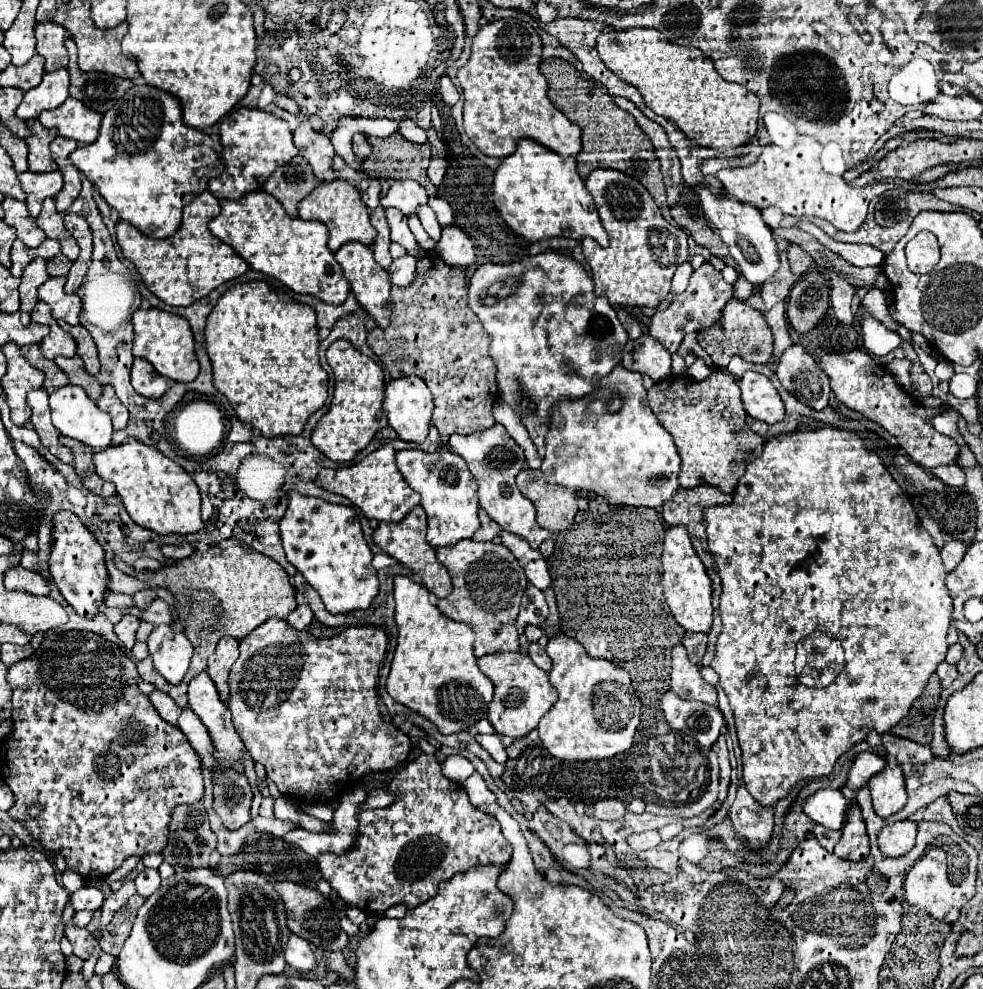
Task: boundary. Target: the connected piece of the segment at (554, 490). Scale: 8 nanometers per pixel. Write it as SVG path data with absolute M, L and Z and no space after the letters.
M522 470L516 476L516 486L536 506L536 522L540 528L562 532L574 522L578 512L574 492L544 482L540 470Z

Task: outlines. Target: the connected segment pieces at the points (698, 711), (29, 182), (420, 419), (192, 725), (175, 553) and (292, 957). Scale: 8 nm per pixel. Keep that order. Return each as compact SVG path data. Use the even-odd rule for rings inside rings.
M672 690L662 696L660 704L672 730L690 734L702 748L712 748L712 744L718 740L724 726L724 716L716 706L682 700Z
M26 170L26 172L18 174L18 180L20 180L24 192L28 194L26 204L28 204L32 218L36 218L40 214L44 198L54 198L62 190L62 174L58 170L46 172L46 174Z
M418 376L392 380L386 386L384 410L388 424L396 430L400 440L422 444L430 430L434 400L426 382Z
M184 708L182 714L180 714L180 720L178 720L178 728L186 734L188 742L198 752L202 766L212 772L212 768L214 768L214 760L212 760L212 754L210 754L212 742L210 742L210 736L206 732L206 726L202 726L198 716L194 716L194 712L190 708Z
M184 544L184 546L162 546L162 554L168 558L168 560L182 560L190 554L194 554L194 548L192 544Z
M290 934L288 944L284 948L284 958L286 958L288 966L292 966L300 972L308 972L316 966L314 952L310 950L310 944L304 938L296 936L296 934Z

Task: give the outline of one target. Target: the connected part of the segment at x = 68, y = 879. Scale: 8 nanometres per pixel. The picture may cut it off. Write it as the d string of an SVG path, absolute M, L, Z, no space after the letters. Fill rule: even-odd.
M66 866L66 870L64 870L64 874L62 874L62 882L64 882L64 888L66 888L70 894L84 886L82 876L80 876L74 868L68 868L68 866Z

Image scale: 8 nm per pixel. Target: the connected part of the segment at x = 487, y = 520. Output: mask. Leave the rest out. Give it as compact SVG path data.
M480 508L480 528L478 528L478 532L472 536L472 540L476 540L476 542L486 542L486 540L494 540L500 532L502 532L502 528L486 514L486 510L482 510Z

